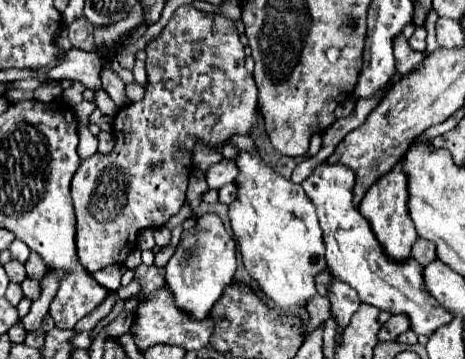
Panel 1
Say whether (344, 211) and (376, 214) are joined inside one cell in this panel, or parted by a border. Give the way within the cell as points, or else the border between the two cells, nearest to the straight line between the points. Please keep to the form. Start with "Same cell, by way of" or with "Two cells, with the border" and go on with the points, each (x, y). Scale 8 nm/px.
Two cells, with the border (358, 207), (359, 212), (371, 225), (375, 238), (383, 247), (389, 260), (396, 263), (405, 263), (412, 257)

